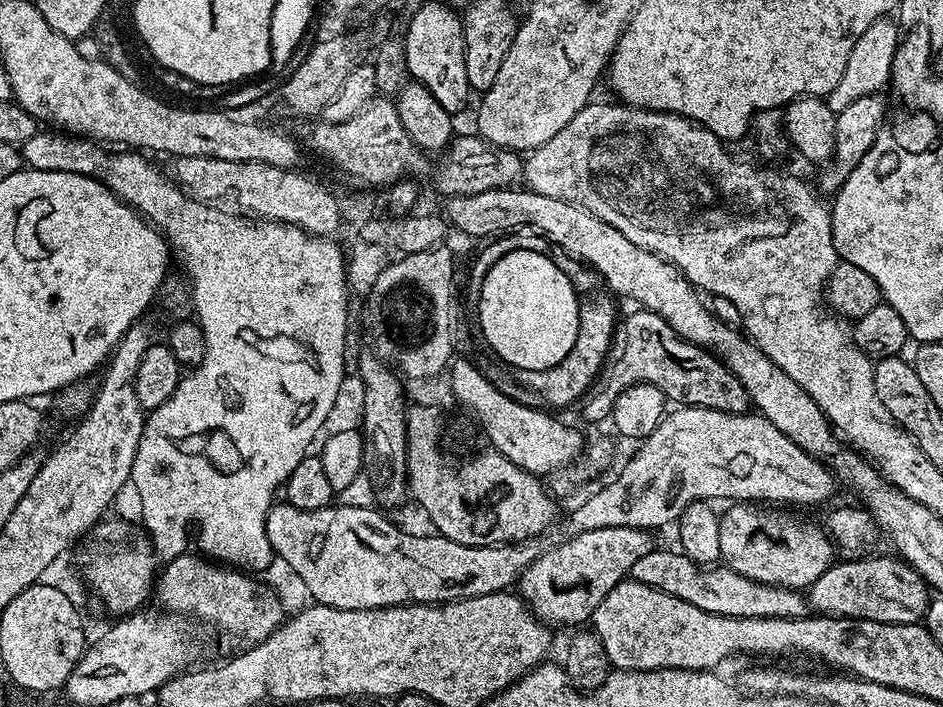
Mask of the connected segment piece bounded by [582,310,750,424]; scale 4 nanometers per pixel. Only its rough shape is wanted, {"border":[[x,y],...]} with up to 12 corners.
{"border":[[658,314],[621,319],[592,387],[590,423],[635,384],[680,406],[747,412],[723,360]]}

